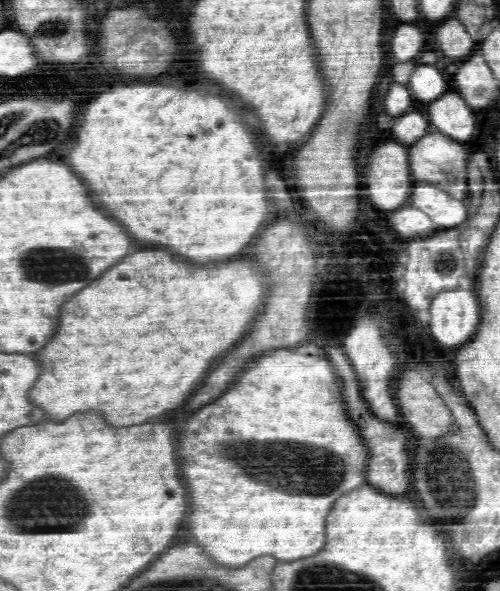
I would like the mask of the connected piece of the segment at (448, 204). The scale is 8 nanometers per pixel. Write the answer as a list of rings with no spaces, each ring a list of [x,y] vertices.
[[[417,182],[417,192],[411,196],[411,204],[431,216],[437,226],[453,228],[464,224],[469,216],[469,210],[463,202],[427,182]]]

